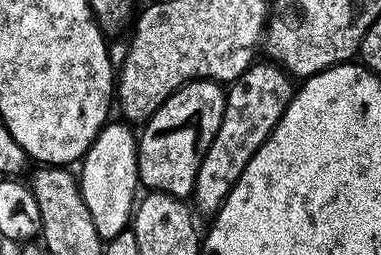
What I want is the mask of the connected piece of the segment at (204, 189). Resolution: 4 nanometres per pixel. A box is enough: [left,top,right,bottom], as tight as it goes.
[195,62,294,214]

